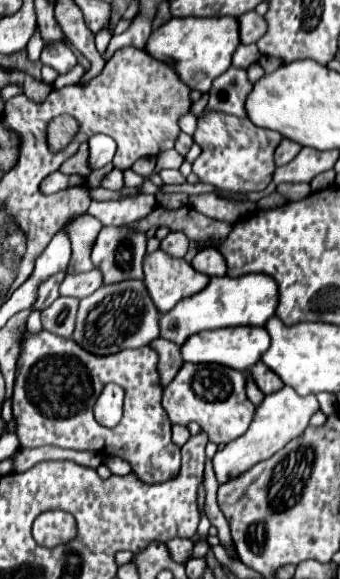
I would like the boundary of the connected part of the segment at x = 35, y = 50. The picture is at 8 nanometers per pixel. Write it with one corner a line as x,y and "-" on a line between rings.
35,31
35,35
31,37
31,41
29,41
29,45
27,45
27,57
29,57
29,61
39,61
39,55
41,55
41,51
43,51
43,41
41,41
41,37
39,37
39,31

